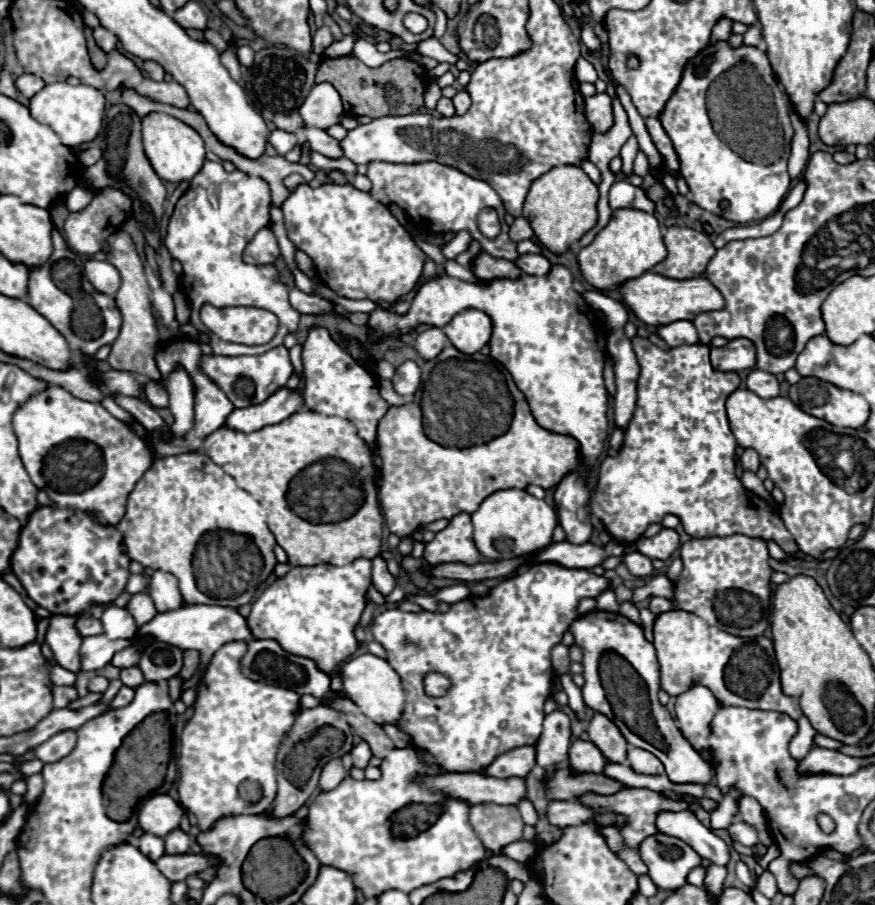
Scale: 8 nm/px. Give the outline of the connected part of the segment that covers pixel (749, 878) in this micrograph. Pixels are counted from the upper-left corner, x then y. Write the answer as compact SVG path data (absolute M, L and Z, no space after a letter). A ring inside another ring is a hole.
M739 861L736 865L736 875L738 878L750 889L755 888L755 882L753 880L753 875L747 865L742 861Z

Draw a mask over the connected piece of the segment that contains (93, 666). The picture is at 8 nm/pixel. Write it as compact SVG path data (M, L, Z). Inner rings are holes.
M105 635L85 637L81 645L81 669L83 671L97 671L111 663L113 655L133 641L109 641Z

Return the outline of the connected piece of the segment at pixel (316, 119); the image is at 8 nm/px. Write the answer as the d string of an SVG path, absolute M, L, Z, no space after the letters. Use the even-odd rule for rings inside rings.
M315 83L299 113L305 125L319 129L329 129L341 123L341 117L345 115L341 95L331 83Z

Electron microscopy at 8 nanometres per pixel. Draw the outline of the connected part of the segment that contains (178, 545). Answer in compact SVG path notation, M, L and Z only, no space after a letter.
M199 451L155 459L131 491L127 513L117 529L121 531L127 553L133 561L139 561L143 567L169 571L179 579L179 591L187 605L245 605L253 599L257 585L273 571L277 563L273 553L277 541L261 515L261 505L249 493L239 489L235 481L225 475L221 467L217 467L205 453Z

